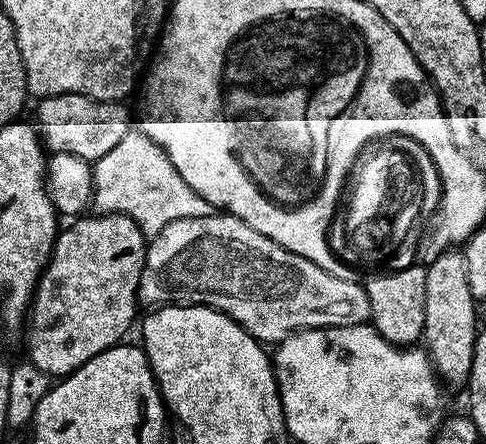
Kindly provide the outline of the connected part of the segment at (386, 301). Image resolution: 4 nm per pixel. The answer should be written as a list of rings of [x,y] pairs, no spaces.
[[[414,264],[402,270],[373,272],[363,285],[369,297],[369,317],[373,329],[378,330],[392,344],[412,347],[422,341],[425,333],[425,305],[427,304],[426,267]]]

